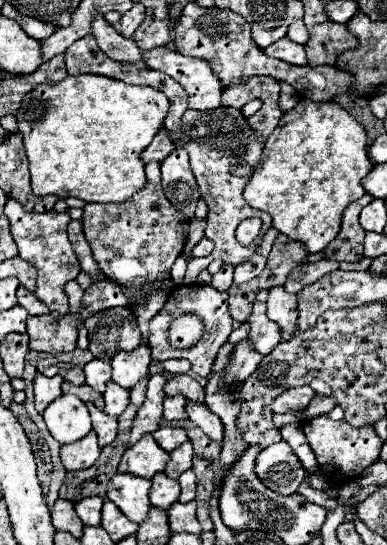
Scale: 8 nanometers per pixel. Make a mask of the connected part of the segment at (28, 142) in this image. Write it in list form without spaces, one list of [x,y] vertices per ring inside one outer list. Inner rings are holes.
[[[78,74],[58,84],[40,84],[24,96],[16,120],[30,160],[36,196],[76,196],[84,202],[120,204],[146,184],[142,152],[164,126],[168,98],[150,86],[128,86],[120,80]]]

